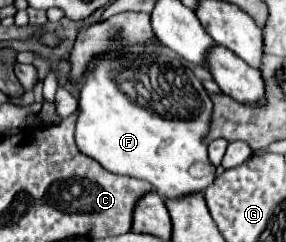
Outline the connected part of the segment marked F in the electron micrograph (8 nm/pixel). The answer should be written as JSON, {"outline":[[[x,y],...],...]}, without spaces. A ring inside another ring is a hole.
{"outline":[[[157,52],[103,56],[81,82],[79,108],[77,146],[105,170],[151,182],[163,198],[203,192],[215,180],[205,142],[213,102],[201,80],[179,58]]]}

